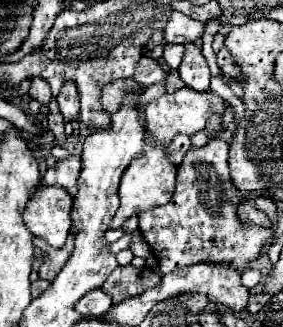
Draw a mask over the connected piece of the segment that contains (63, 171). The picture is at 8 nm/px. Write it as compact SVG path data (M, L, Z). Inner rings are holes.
M72 156L70 160L58 160L56 166L46 170L42 180L46 186L62 186L70 196L76 196L80 180L80 158Z

